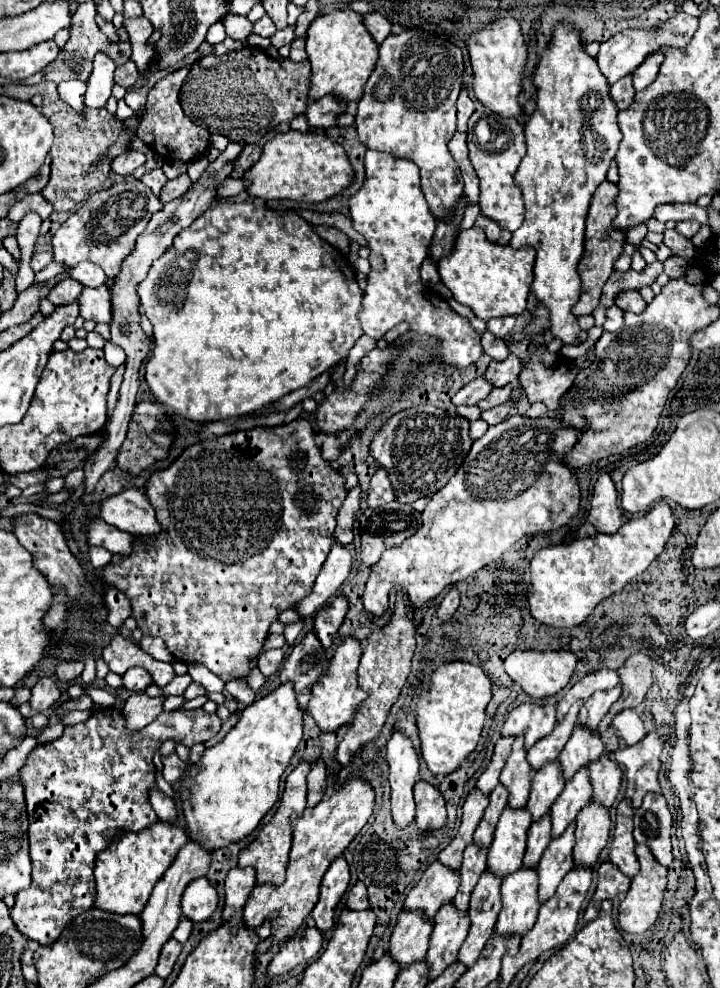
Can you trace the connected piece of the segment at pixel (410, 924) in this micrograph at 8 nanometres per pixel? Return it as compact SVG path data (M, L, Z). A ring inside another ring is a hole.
M420 909L402 911L398 915L398 923L394 927L388 953L400 963L400 967L426 957L432 925L434 919L430 919Z

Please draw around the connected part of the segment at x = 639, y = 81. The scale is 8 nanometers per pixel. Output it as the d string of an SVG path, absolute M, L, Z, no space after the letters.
M662 51L660 53L652 53L652 57L648 57L648 61L644 61L644 65L640 65L640 69L636 69L632 73L632 77L634 77L634 89L636 91L646 89L656 79L662 61L664 61L664 53Z

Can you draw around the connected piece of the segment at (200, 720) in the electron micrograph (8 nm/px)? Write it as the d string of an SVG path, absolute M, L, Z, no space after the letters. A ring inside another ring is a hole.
M106 707L94 711L94 715L76 725L66 725L64 735L52 743L36 745L28 755L18 777L26 789L26 807L28 807L28 839L30 839L30 859L32 859L32 885L16 893L16 903L10 911L10 917L16 929L40 945L52 945L62 929L82 911L88 911L94 905L96 883L94 883L94 861L96 855L112 843L112 837L118 831L140 831L158 821L152 805L148 805L148 789L156 785L154 781L154 763L152 755L166 739L174 739L192 747L212 739L222 727L222 721L216 713L208 715L204 709L194 711L162 711L156 721L142 731L128 731L124 727L124 717L120 711Z

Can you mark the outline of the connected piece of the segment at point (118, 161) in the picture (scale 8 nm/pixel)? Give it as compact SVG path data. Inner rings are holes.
M126 151L126 153L118 155L116 159L112 159L112 171L126 177L126 175L132 175L136 167L144 165L144 161L146 161L144 153L138 153L138 151Z

